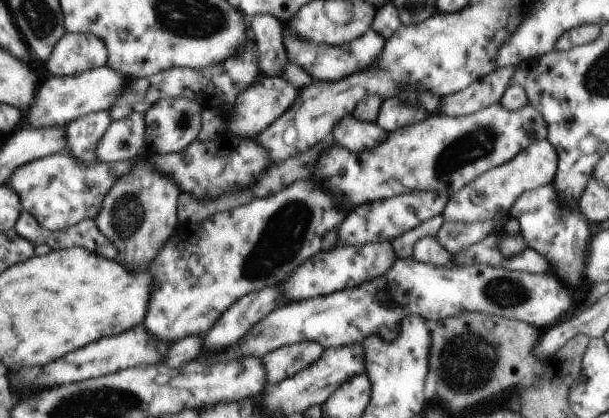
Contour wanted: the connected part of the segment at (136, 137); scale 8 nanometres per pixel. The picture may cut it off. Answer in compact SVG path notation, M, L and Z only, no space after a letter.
M143 113L115 120L100 142L98 155L103 162L135 162L145 149Z

